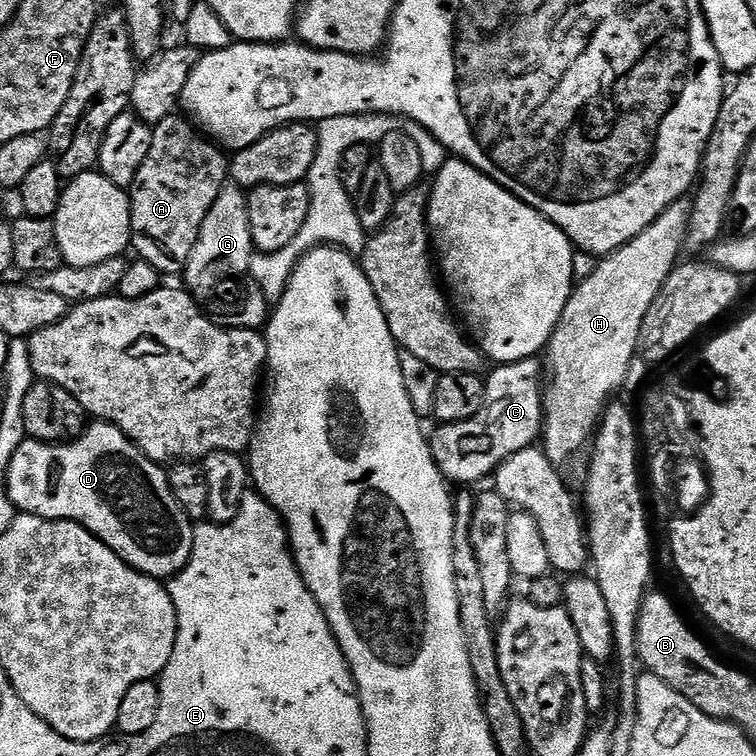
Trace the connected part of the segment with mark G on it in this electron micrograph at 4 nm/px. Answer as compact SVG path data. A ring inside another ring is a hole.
M229 182L218 194L214 206L210 206L210 214L206 214L202 230L198 230L198 242L194 242L194 250L190 250L188 265L182 273L183 287L191 292L197 301L205 302L204 300L211 298L212 291L223 280L232 280L235 276L247 277L253 255L248 192Z

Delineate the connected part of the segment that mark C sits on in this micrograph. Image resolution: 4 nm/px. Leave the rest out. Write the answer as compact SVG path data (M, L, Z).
M539 359L519 360L517 364L501 364L489 371L484 385L484 405L474 418L457 424L440 424L436 433L431 433L430 443L432 457L438 466L438 470L445 480L456 486L472 486L479 480L484 480L493 475L497 468L502 466L514 454L518 454L524 448L531 448L541 439L542 425L544 423L544 392L542 381L546 372Z

